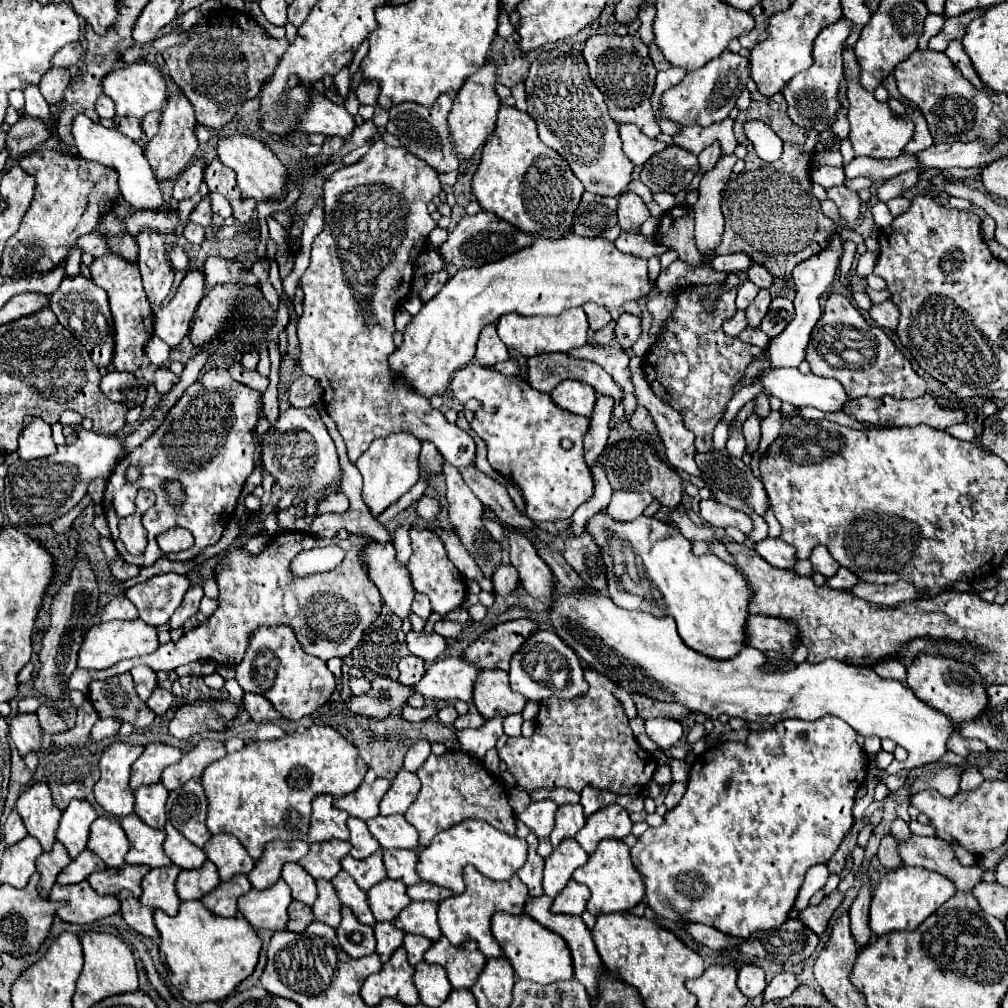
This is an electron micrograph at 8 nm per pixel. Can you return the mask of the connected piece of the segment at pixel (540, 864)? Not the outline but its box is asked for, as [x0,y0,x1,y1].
[518,832,544,896]

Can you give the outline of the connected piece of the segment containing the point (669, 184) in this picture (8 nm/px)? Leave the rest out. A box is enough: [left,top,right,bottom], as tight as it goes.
[640,146,700,192]

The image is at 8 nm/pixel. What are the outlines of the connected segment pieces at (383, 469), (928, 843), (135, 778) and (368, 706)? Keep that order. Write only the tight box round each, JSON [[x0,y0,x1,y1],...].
[[356,432,420,518],[898,836,982,892],[130,744,182,790],[344,678,414,720]]

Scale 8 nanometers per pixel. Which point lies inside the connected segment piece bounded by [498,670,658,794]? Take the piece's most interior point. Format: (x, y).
(585, 742)

